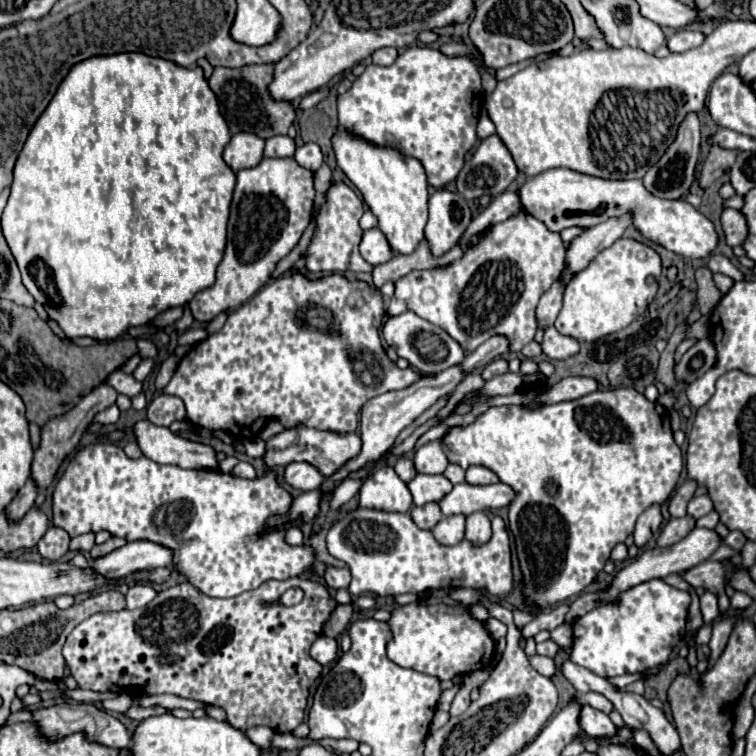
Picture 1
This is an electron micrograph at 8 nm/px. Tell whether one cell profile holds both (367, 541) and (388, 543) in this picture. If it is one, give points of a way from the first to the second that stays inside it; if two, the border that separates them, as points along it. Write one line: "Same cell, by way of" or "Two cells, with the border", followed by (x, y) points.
Same cell, by way of (377, 546)

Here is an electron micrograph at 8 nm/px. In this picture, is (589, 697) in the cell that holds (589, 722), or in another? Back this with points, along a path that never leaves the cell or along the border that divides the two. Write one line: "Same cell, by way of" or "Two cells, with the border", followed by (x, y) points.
Two cells, with the border (581, 703), (589, 704), (590, 706), (592, 706), (592, 708), (596, 708), (597, 711), (602, 711), (609, 715)

